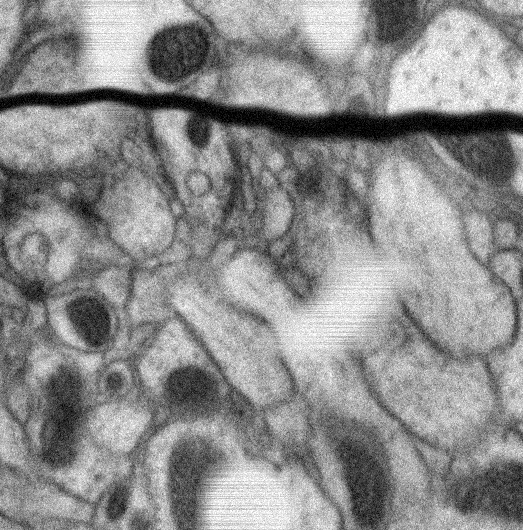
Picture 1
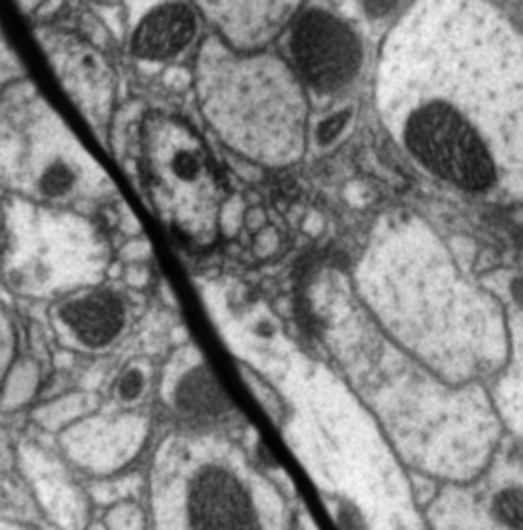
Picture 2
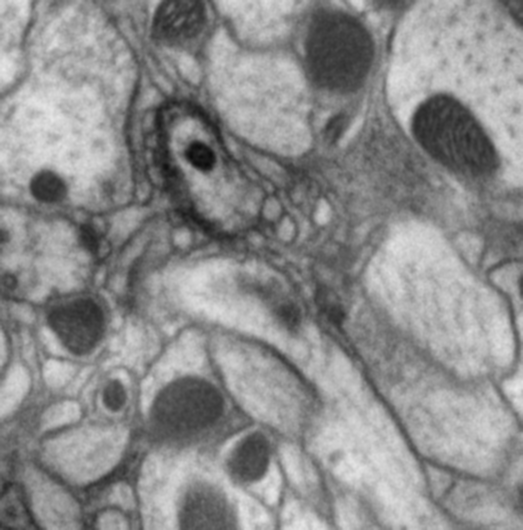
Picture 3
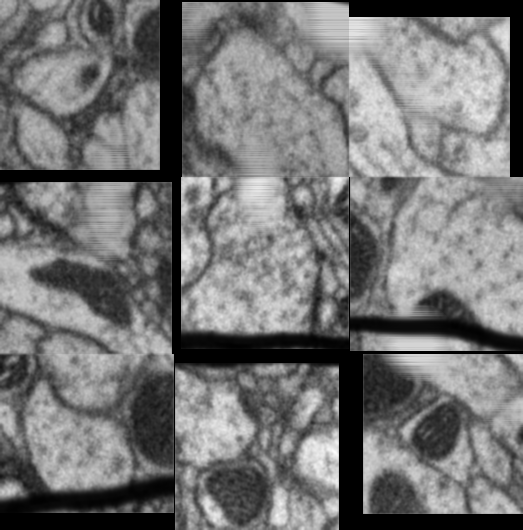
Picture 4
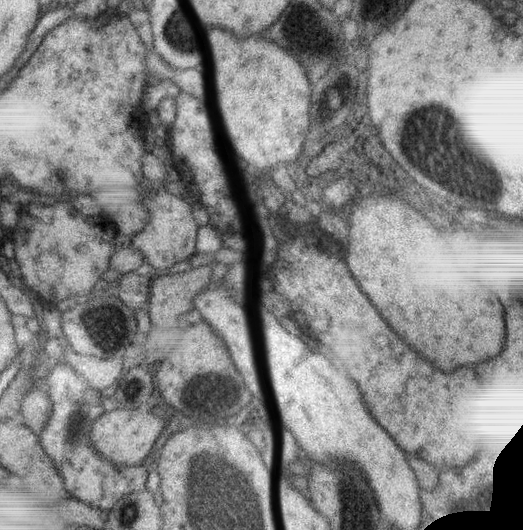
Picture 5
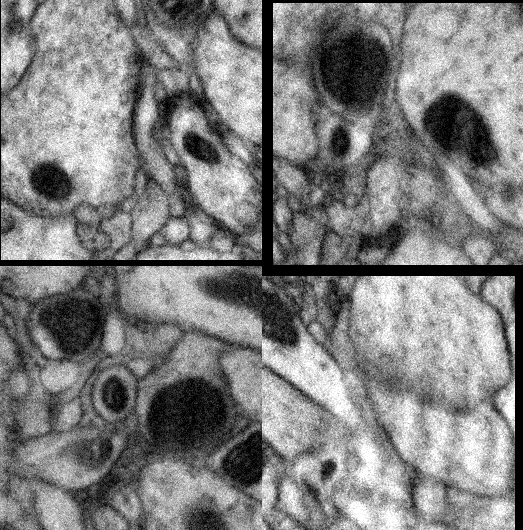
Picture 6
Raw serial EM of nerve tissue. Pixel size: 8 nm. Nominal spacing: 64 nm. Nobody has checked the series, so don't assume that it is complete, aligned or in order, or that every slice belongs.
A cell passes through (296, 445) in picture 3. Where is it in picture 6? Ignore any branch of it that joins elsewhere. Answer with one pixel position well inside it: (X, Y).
(303, 506)

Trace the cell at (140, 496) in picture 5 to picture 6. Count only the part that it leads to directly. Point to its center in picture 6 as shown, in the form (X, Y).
(108, 520)

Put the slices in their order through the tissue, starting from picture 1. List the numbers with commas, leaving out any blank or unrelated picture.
1, 5, 2, 3, 4, 6

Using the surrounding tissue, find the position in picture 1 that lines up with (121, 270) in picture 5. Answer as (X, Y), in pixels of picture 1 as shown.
(103, 260)

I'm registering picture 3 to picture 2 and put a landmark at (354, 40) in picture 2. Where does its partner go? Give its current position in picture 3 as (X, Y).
(364, 34)

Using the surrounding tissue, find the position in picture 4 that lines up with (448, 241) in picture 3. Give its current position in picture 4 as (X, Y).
(281, 50)

